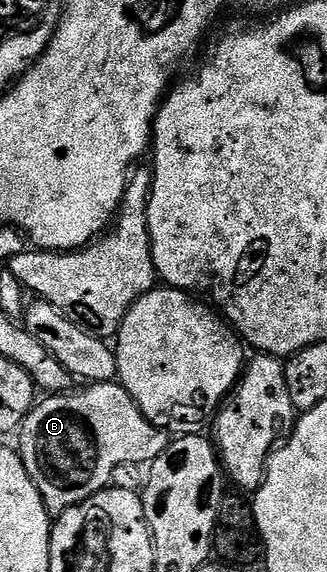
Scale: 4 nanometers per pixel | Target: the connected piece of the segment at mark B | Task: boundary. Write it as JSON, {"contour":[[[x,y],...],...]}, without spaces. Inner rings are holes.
{"contour":[[[119,381],[93,382],[85,385],[84,390],[73,388],[45,397],[37,401],[28,417],[24,419],[19,431],[20,446],[18,453],[24,460],[24,467],[29,470],[44,501],[44,507],[49,515],[65,514],[71,506],[82,504],[90,496],[109,489],[113,485],[112,477],[119,466],[140,466],[151,464],[155,458],[166,452],[170,441],[169,431],[154,424],[149,415],[130,396],[127,385]],[[88,430],[92,433],[92,442],[96,445],[96,455],[88,466]]]}

